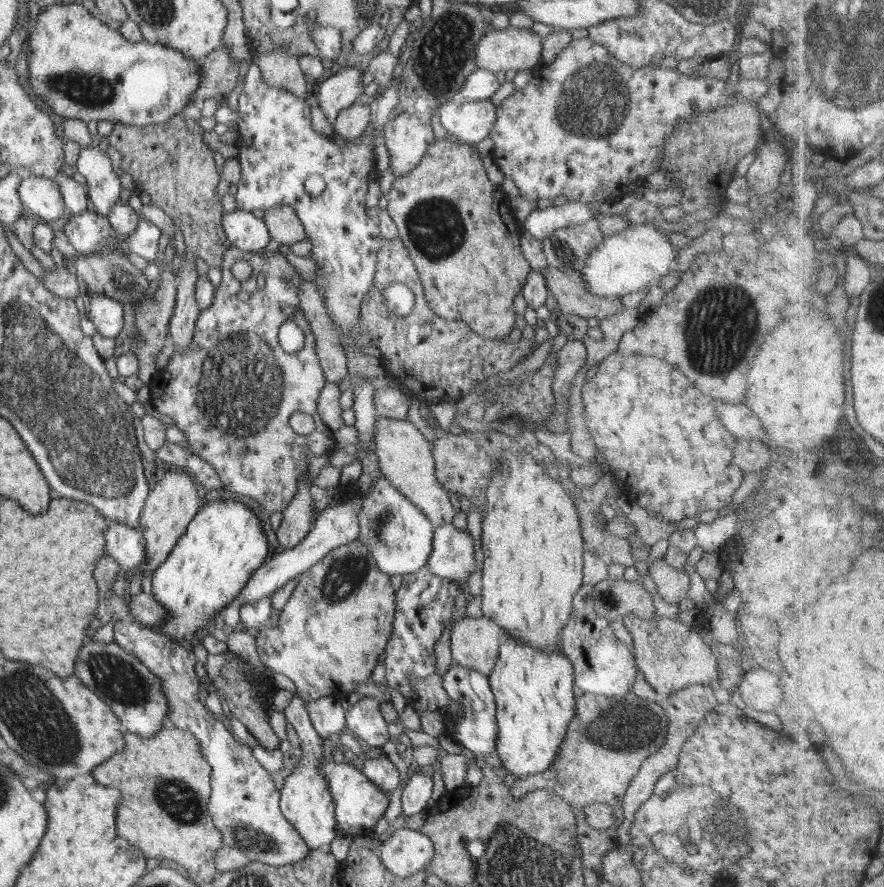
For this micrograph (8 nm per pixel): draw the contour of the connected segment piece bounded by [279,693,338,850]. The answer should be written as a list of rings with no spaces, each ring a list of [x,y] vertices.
[[[298,694],[290,700],[290,704],[285,708],[284,713],[287,722],[296,730],[301,740],[302,754],[296,766],[290,772],[290,776],[285,778],[280,793],[280,808],[282,814],[292,823],[292,826],[300,833],[300,836],[306,841],[310,850],[327,849],[328,845],[337,835],[337,820],[335,817],[335,802],[330,794],[326,776],[322,774],[321,766],[325,764],[323,756],[323,740],[321,734],[311,723],[306,700]]]

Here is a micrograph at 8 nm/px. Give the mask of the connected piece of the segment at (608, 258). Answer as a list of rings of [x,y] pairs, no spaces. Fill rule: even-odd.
[[[650,221],[642,222],[638,226],[628,226],[616,236],[604,239],[591,251],[585,262],[585,267],[579,272],[587,284],[587,289],[592,294],[621,298],[624,294],[630,294],[630,292],[643,290],[647,286],[659,284],[661,278],[669,274],[677,265],[679,250],[668,241],[666,231],[661,232]]]

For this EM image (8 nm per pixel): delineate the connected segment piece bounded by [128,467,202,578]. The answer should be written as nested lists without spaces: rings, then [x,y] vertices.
[[[166,467],[162,468],[161,471],[165,473],[165,476],[158,480],[156,486],[149,491],[149,496],[146,498],[138,522],[138,529],[146,540],[146,561],[142,563],[138,573],[132,573],[128,575],[129,577],[140,574],[151,578],[154,572],[168,559],[171,550],[185,534],[190,522],[192,522],[202,506],[198,497],[196,482],[191,478],[190,474],[180,470],[171,471]]]

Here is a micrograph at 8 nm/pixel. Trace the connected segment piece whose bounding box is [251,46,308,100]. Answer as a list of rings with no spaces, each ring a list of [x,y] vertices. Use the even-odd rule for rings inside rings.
[[[283,46],[266,56],[253,56],[251,63],[260,68],[268,86],[284,88],[304,100],[308,96],[305,74],[299,66],[299,58],[288,54],[287,50],[287,46]]]

